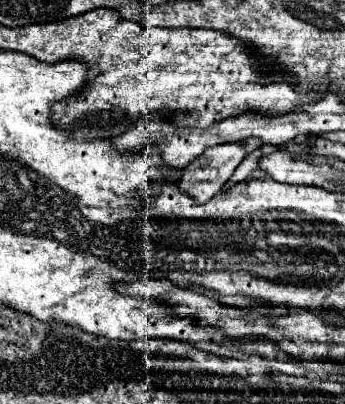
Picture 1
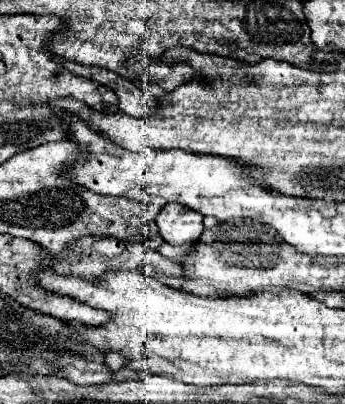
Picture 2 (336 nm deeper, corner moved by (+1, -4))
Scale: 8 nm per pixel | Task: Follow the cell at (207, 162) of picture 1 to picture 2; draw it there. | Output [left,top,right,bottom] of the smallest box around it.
[155,202,203,244]

